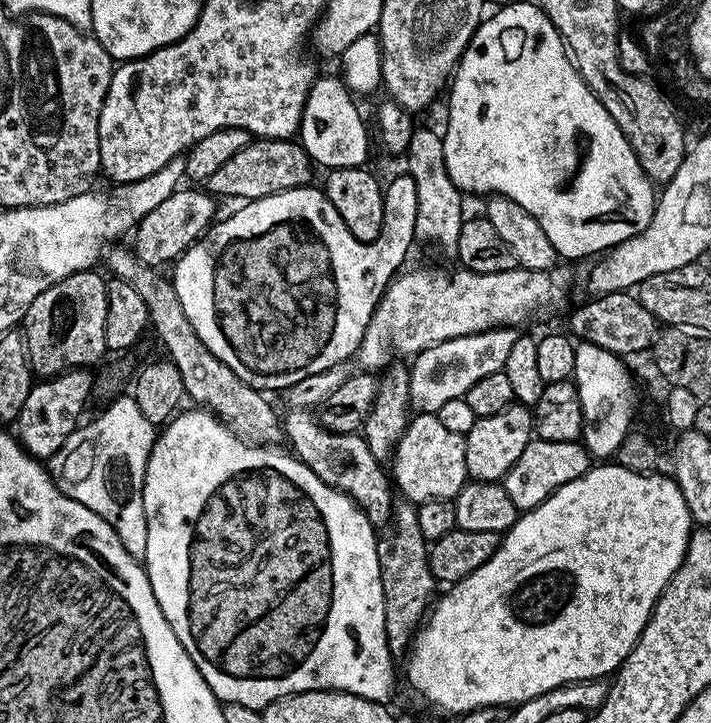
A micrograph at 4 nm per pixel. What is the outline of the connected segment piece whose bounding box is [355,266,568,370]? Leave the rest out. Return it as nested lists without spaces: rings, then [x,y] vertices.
[[[517,266],[514,270],[502,270],[502,274],[478,274],[467,270],[456,270],[453,276],[444,272],[407,272],[401,271],[384,291],[362,338],[355,359],[360,360],[359,367],[364,370],[383,370],[393,363],[392,356],[397,352],[400,358],[415,358],[422,350],[450,338],[469,336],[475,332],[484,332],[488,328],[520,326],[527,316],[535,314],[547,304],[560,304],[564,300],[564,287],[568,276],[561,270],[539,272]]]

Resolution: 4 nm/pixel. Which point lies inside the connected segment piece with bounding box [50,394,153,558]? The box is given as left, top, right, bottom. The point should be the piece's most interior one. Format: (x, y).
(103, 463)

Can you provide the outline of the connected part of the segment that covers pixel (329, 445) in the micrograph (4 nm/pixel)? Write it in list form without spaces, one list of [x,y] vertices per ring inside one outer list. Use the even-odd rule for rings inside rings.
[[[292,408],[289,413],[288,417],[283,417],[282,427],[287,443],[292,443],[290,448],[296,459],[310,466],[310,470],[314,470],[322,482],[347,494],[364,511],[371,524],[387,525],[392,519],[394,507],[390,478],[387,473],[384,474],[385,465],[370,454],[370,446],[364,441],[363,435],[326,430],[311,411],[302,408]]]

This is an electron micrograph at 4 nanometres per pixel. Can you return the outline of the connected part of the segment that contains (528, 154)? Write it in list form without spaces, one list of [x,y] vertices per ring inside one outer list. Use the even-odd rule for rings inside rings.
[[[532,2],[532,4],[508,4],[505,8],[498,9],[492,17],[490,16],[481,19],[476,33],[472,36],[450,80],[452,93],[448,96],[448,129],[443,130],[442,137],[444,164],[454,186],[464,194],[488,192],[487,194],[492,196],[505,196],[510,198],[510,202],[518,202],[518,206],[522,206],[522,210],[530,213],[538,222],[538,226],[546,230],[546,238],[550,238],[556,253],[561,257],[569,256],[572,260],[580,260],[583,256],[593,255],[592,257],[595,257],[597,254],[603,254],[615,244],[626,242],[631,236],[644,232],[652,217],[654,185],[642,170],[630,142],[626,142],[622,130],[618,130],[618,122],[610,118],[606,106],[598,102],[590,86],[586,86],[586,82],[573,66],[572,57],[568,55],[564,47],[564,39],[558,34],[558,30],[550,22],[548,15],[540,9],[539,3]]]

